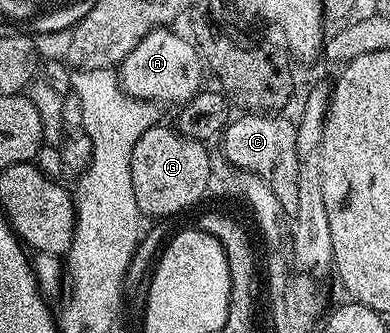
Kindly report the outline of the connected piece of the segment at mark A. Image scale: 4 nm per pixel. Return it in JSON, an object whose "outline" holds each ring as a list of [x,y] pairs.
{"outline":[[[169,27],[151,30],[120,63],[120,83],[135,99],[182,105],[202,90],[201,73],[205,71],[202,55],[192,40],[171,30]]]}

